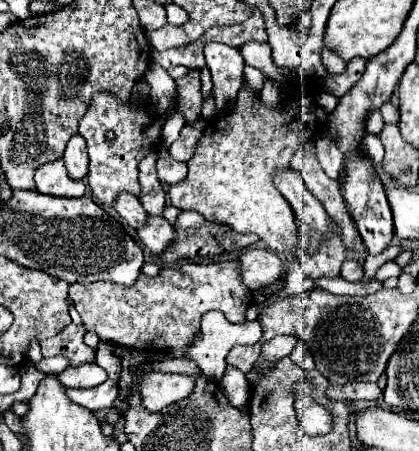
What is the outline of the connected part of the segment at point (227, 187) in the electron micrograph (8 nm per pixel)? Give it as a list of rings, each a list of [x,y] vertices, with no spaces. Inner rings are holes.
[[[242,87],[236,103],[230,107],[228,117],[224,115],[220,121],[210,121],[204,129],[202,139],[196,145],[196,153],[188,161],[188,177],[168,189],[170,203],[176,209],[182,211],[196,211],[210,223],[228,225],[236,233],[254,233],[260,237],[262,243],[266,243],[268,249],[274,253],[294,253],[296,245],[300,241],[298,235],[298,221],[292,213],[292,207],[288,201],[278,193],[278,189],[272,185],[272,173],[276,169],[288,169],[290,159],[300,145],[300,141],[306,141],[306,149],[314,151],[314,131],[316,131],[316,115],[312,113],[314,91],[312,89],[292,89],[292,99],[288,105],[282,105],[278,109],[270,109],[262,105],[260,99],[252,99],[252,93]]]

